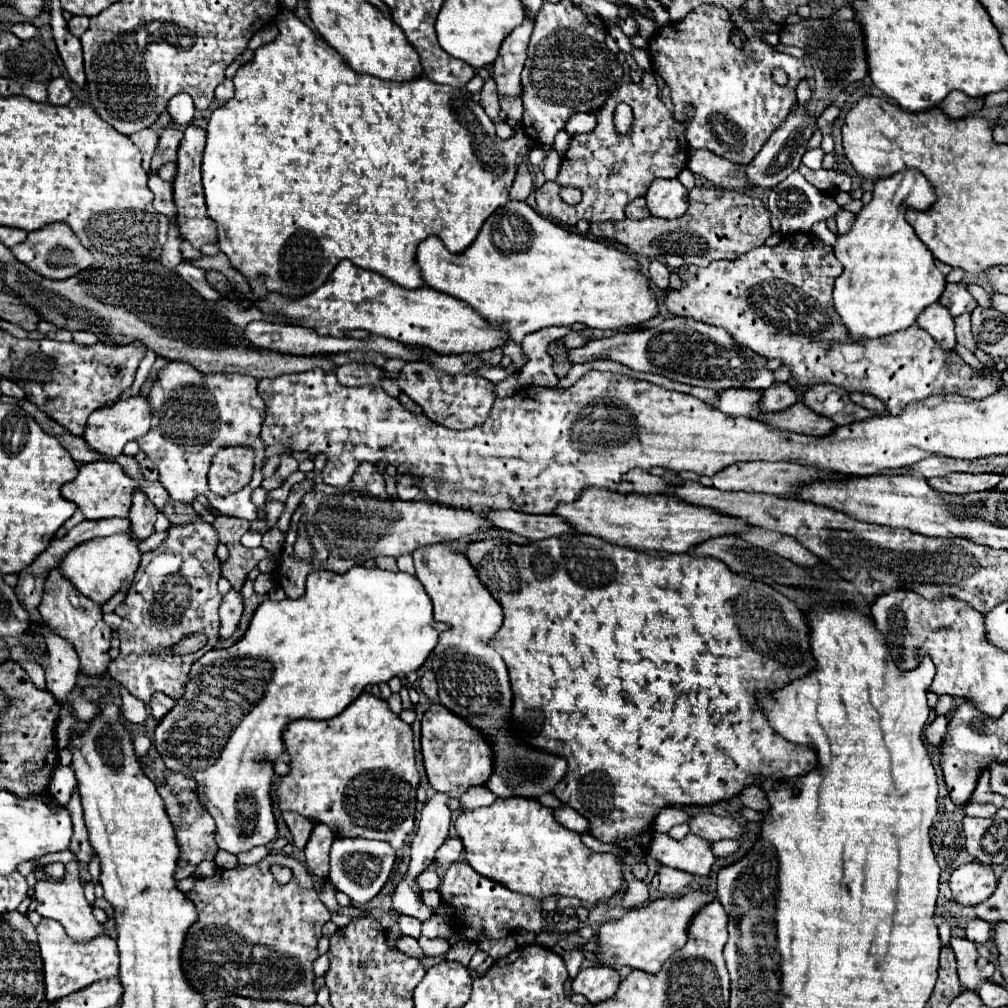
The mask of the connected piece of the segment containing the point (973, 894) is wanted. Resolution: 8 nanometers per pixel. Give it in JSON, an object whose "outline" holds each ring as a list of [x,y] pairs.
{"outline":[[[969,862],[953,870],[949,888],[953,900],[961,906],[977,906],[985,902],[997,886],[997,878],[991,866],[981,866],[979,862]]]}

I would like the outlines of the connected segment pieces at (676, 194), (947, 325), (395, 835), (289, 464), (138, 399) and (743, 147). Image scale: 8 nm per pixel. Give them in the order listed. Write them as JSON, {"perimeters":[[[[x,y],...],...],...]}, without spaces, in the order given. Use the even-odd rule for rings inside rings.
{"perimeters":[[[[655,180],[647,190],[647,208],[651,216],[665,220],[679,218],[687,210],[687,190],[675,180]]],[[[939,302],[927,306],[927,310],[923,310],[923,314],[919,314],[917,324],[927,330],[933,340],[945,348],[951,350],[955,348],[955,332],[953,332],[953,318],[949,314],[949,310],[945,306],[941,306]]],[[[365,692],[335,718],[293,720],[283,728],[283,742],[291,762],[287,776],[283,776],[275,788],[281,812],[291,810],[325,824],[337,838],[373,838],[389,842],[395,850],[403,848],[415,826],[415,790],[419,772],[415,766],[413,730],[389,710],[385,700]]],[[[283,454],[283,456],[281,456],[281,466],[279,466],[279,470],[277,470],[277,476],[281,476],[283,480],[287,480],[297,468],[299,468],[297,460],[295,460],[291,454]]],[[[137,394],[133,398],[119,400],[113,406],[103,406],[93,414],[89,414],[83,438],[91,450],[103,454],[105,458],[117,458],[129,440],[137,440],[139,436],[147,434],[149,422],[151,422],[151,412],[147,406],[147,398]]],[[[697,8],[697,10],[691,10],[685,16],[685,20],[659,26],[659,30],[655,30],[655,38],[651,38],[647,50],[651,56],[653,70],[669,86],[674,110],[679,108],[677,111],[679,112],[679,121],[687,122],[685,137],[689,146],[691,148],[707,148],[707,150],[711,150],[731,162],[737,162],[737,164],[749,164],[759,154],[759,150],[763,148],[763,144],[767,142],[771,132],[787,118],[787,114],[791,112],[791,106],[795,106],[795,102],[797,102],[795,86],[805,78],[805,64],[799,58],[777,52],[773,46],[769,46],[765,42],[763,42],[763,52],[761,52],[763,58],[753,60],[751,54],[745,54],[743,50],[733,46],[733,42],[729,40],[731,34],[713,32],[713,14],[719,10],[721,8]],[[777,66],[789,74],[787,86],[777,86],[773,82],[771,70]],[[687,105],[695,108],[691,117],[686,117],[683,112]]]]}

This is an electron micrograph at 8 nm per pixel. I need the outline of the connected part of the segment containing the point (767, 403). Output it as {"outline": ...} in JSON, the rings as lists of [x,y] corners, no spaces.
{"outline":[[[779,384],[779,386],[771,386],[769,390],[763,392],[763,410],[765,412],[783,412],[789,406],[793,406],[797,402],[797,394],[789,384]]]}

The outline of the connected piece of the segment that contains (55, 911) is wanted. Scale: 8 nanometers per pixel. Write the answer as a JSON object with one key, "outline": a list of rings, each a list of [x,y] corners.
{"outline":[[[73,862],[73,864],[67,866],[63,882],[45,882],[45,880],[37,882],[35,896],[37,896],[37,912],[43,918],[57,920],[65,928],[65,932],[71,938],[75,938],[75,942],[91,942],[93,938],[107,934],[105,924],[99,924],[95,920],[93,908],[89,906],[89,902],[83,896],[83,886],[79,882],[79,864],[77,862]]]}

